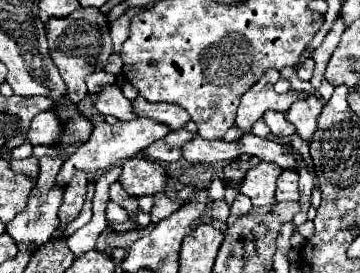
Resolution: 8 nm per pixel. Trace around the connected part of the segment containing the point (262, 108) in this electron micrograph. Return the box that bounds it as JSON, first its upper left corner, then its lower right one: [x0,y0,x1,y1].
[235,70,309,134]

